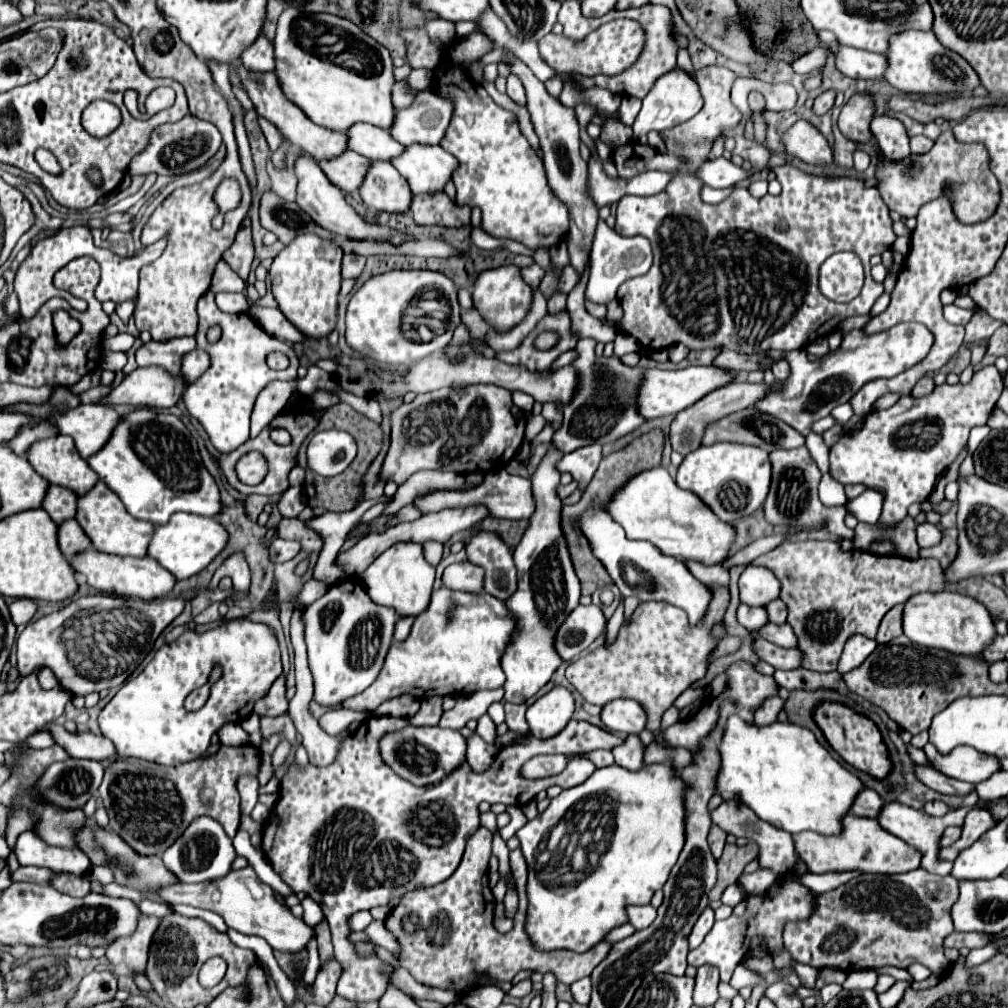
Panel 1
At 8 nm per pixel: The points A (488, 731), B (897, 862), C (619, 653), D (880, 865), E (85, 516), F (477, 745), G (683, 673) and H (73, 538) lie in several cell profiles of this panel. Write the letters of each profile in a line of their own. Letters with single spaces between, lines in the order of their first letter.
A
B D
C G
E
F
H

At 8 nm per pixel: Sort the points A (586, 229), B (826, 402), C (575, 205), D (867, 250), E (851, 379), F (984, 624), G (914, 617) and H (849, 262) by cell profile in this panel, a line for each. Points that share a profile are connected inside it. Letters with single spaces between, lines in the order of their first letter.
A C
B E
D
F G
H

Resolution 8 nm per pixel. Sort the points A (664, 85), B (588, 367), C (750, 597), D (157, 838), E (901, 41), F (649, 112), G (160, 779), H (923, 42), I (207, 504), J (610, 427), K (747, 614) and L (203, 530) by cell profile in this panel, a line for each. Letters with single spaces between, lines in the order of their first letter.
A F
B J
C
D G
E H
I
K
L

